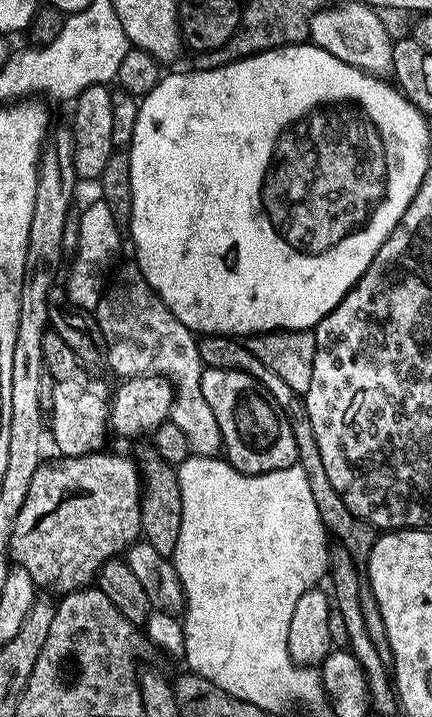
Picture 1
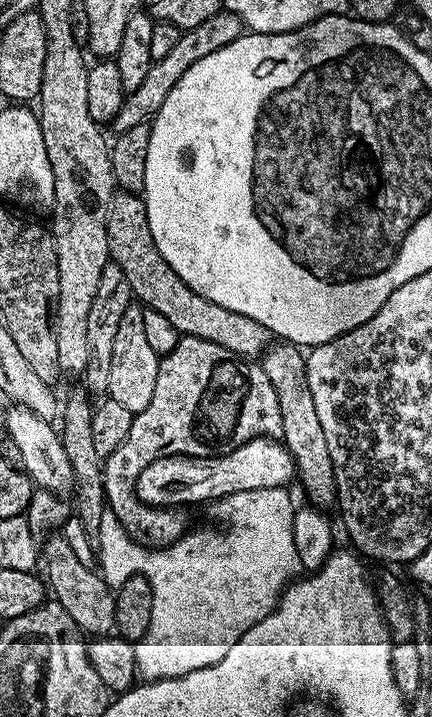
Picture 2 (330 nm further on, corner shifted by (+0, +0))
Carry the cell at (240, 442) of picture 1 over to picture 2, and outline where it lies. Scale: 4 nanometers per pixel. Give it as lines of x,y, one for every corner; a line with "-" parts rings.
181,335
178,346
174,346
170,354
160,357
150,406
133,415
126,442
122,442
122,446
118,446
118,450
104,460
104,498
107,507
116,515
118,522
122,522
132,540
137,540
145,548
165,548
180,539
190,524
180,513
183,511
151,508
149,504
136,499
136,479
142,470
163,456
218,456
260,436
282,437
282,410
278,410
278,397
274,395
274,386
270,386
270,378
266,378
263,367
251,359
236,356
222,346
214,346
214,342

